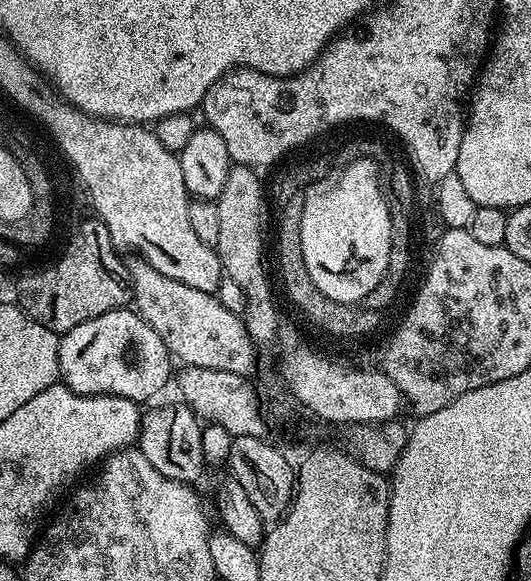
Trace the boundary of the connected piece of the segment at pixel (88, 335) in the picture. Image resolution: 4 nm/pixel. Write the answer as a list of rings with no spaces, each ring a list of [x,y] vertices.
[[[122,309],[103,313],[103,317],[95,317],[91,321],[83,321],[83,325],[75,325],[75,329],[64,332],[60,336],[59,369],[60,378],[66,387],[70,387],[80,395],[114,395],[127,397],[131,402],[141,405],[144,399],[153,399],[165,386],[170,386],[169,363],[171,356],[167,345],[163,345],[163,337],[147,325],[144,317],[133,309]]]

